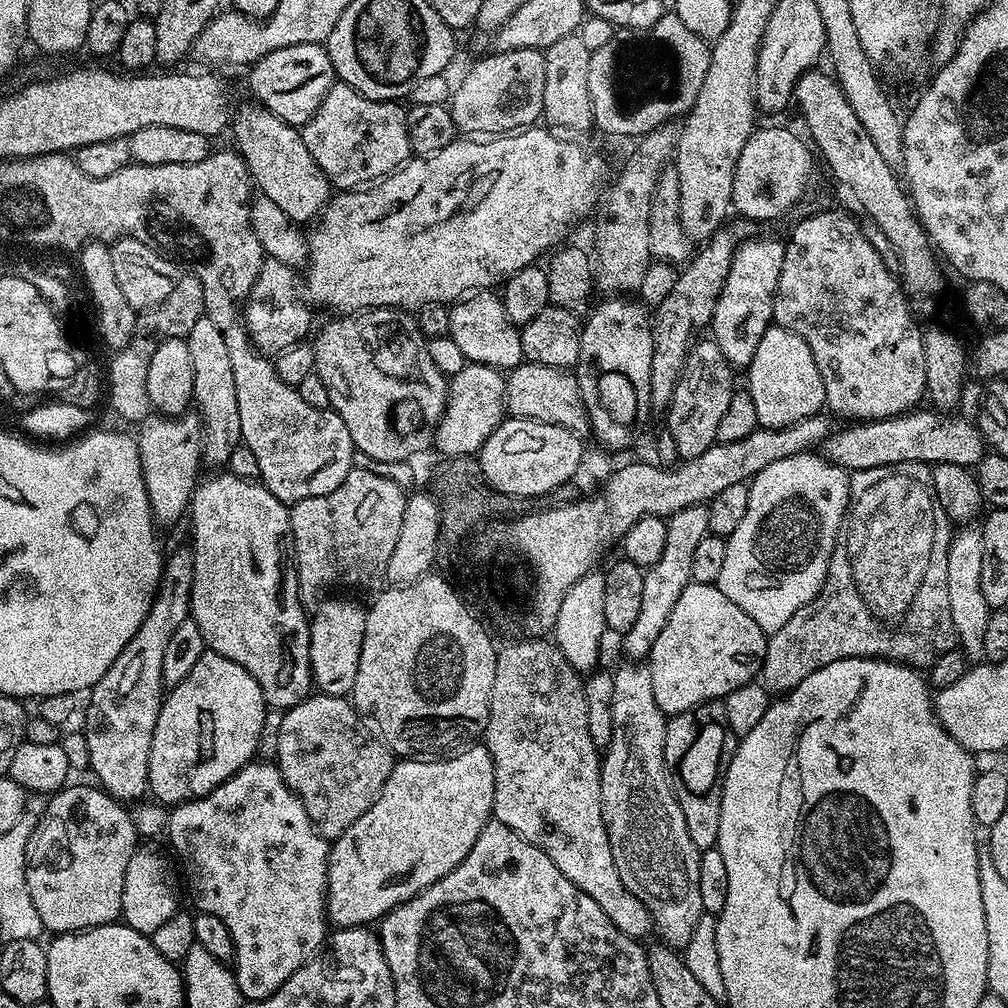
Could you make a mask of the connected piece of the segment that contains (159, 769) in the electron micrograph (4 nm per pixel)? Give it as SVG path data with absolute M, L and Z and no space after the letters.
M206 650L202 658L198 658L194 670L190 670L190 674L186 674L186 678L182 678L182 682L163 697L148 759L151 795L156 795L153 797L161 805L175 806L210 794L210 790L226 782L240 768L245 768L257 755L265 711L264 695L254 677L238 666L238 662L230 662L230 658L222 658L222 654Z

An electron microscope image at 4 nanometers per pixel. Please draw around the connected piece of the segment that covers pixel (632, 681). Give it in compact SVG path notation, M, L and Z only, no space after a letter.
M640 662L624 663L628 664L611 673L614 686L613 737L610 738L608 748L603 749L600 766L604 821L610 838L610 850L626 890L630 890L630 894L634 894L648 907L655 931L660 931L659 939L670 948L683 950L690 942L690 934L694 934L701 916L705 915L702 893L698 890L701 849L690 842L690 830L686 830L682 806L678 806L676 793L670 783L670 773L664 766L666 713L654 699L651 667Z

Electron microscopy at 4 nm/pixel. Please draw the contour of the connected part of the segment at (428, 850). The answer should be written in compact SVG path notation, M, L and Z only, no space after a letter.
M476 742L465 752L449 760L436 758L400 758L393 763L390 778L382 786L380 797L370 810L346 830L338 839L331 841L328 850L328 891L326 911L336 928L372 926L384 919L385 914L405 904L411 896L426 890L460 865L462 858L470 854L482 826L493 819L494 762L487 747Z

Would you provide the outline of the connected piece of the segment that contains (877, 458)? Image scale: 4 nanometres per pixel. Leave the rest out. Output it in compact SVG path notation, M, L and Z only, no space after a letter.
M940 410L920 411L904 412L885 420L852 422L847 425L849 428L837 427L825 438L822 455L849 473L898 462L918 462L929 466L957 464L972 468L986 455L984 436L973 421L971 424L966 417L956 416L960 414L945 414Z

